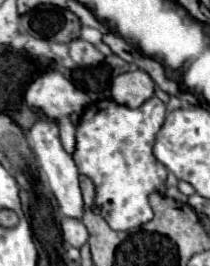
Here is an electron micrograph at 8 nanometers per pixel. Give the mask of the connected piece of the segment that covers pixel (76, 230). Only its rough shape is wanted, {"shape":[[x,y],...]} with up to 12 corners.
{"shape":[[62,219],[64,241],[80,249],[88,231],[78,219]]}

